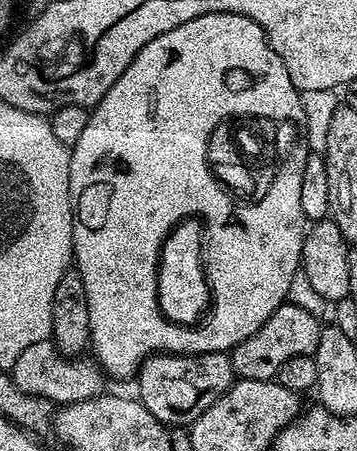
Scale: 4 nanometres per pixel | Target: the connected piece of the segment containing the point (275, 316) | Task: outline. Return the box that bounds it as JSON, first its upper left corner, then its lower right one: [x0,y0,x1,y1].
[229,301,322,380]

